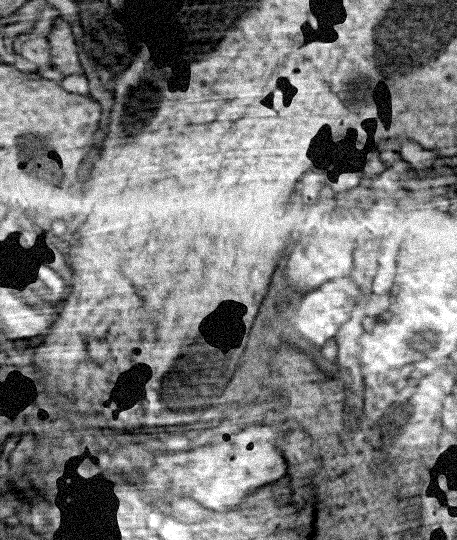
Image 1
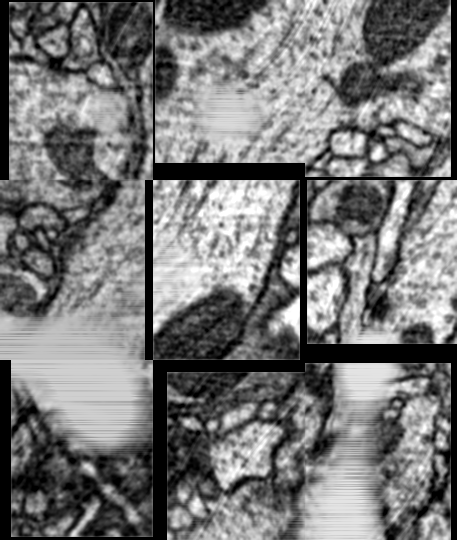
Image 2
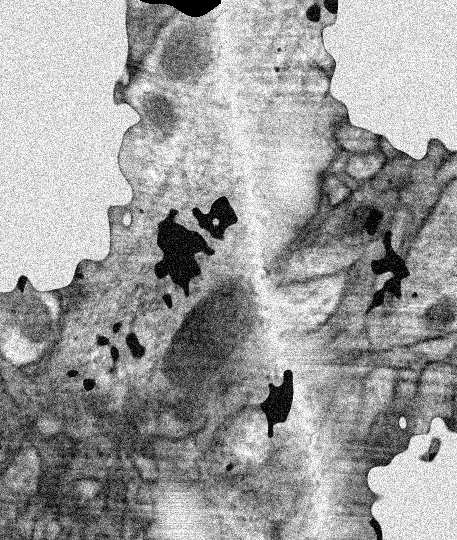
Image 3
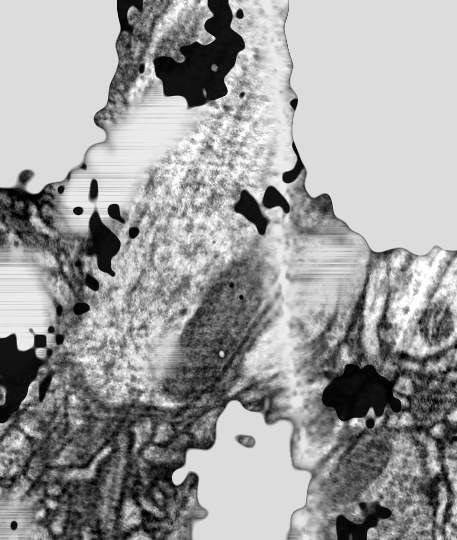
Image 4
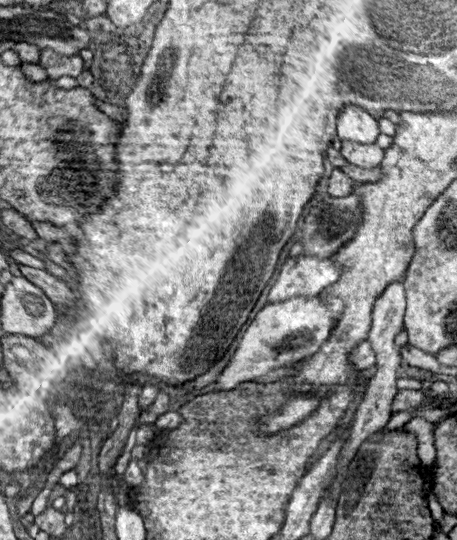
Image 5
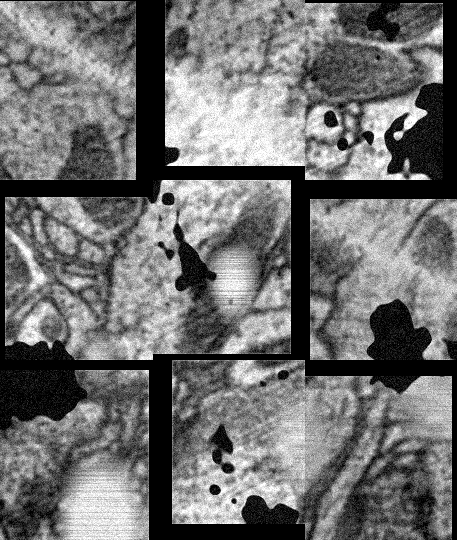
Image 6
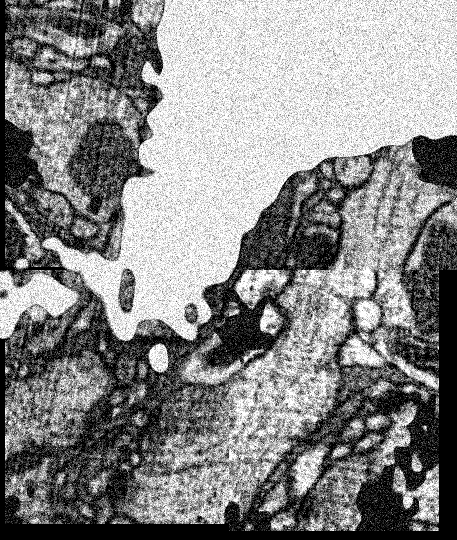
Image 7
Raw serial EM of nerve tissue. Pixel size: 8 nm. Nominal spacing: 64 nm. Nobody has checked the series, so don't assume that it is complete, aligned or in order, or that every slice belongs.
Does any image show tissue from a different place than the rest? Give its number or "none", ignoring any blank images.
none

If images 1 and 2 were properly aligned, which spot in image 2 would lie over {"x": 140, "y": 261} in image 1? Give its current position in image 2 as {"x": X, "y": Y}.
{"x": 132, "y": 264}

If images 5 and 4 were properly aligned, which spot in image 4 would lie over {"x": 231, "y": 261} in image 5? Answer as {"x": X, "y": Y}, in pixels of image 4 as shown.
{"x": 218, "y": 272}

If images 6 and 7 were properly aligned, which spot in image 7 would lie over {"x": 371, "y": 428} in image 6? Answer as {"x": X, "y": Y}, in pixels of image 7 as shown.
{"x": 347, "y": 398}

